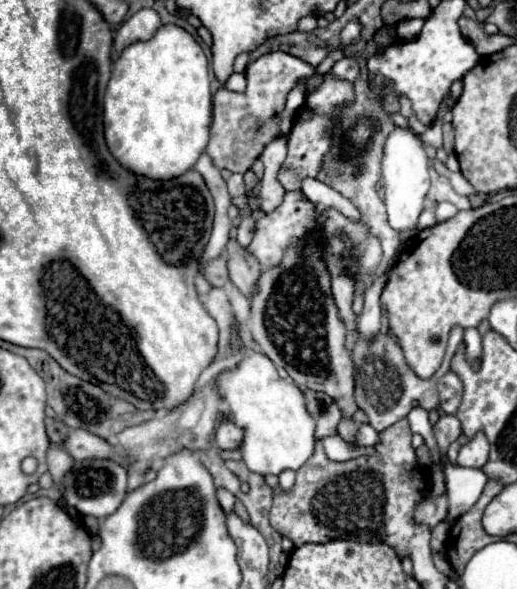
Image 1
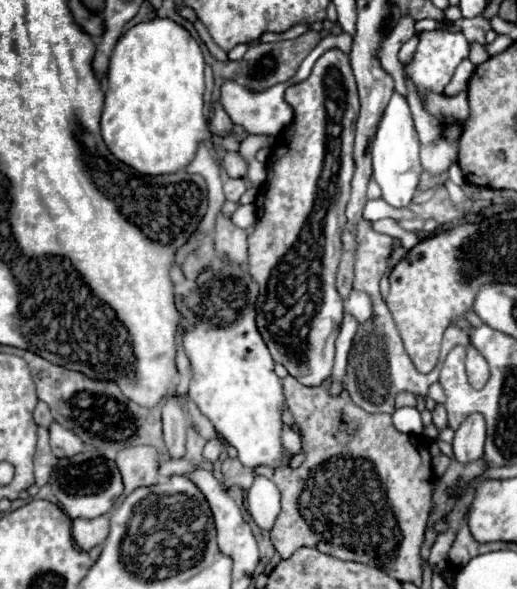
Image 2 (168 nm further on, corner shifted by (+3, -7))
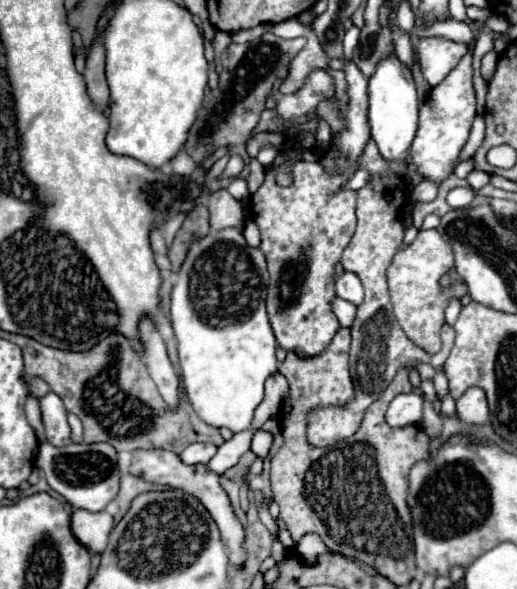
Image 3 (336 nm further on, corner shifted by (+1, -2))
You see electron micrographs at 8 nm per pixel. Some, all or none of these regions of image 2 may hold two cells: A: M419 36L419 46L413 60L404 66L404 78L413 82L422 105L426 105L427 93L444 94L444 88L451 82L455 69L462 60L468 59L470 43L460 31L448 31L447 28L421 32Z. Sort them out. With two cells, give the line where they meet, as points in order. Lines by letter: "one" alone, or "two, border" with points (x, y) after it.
A: one

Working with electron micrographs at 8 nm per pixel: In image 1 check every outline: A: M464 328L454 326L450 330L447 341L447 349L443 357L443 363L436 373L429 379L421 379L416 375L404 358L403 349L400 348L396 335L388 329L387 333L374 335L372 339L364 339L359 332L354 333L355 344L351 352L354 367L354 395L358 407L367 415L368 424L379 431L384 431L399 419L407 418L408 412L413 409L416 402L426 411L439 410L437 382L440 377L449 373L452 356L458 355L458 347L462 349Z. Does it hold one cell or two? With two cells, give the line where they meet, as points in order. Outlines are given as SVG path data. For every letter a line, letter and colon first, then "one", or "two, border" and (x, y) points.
A: one

